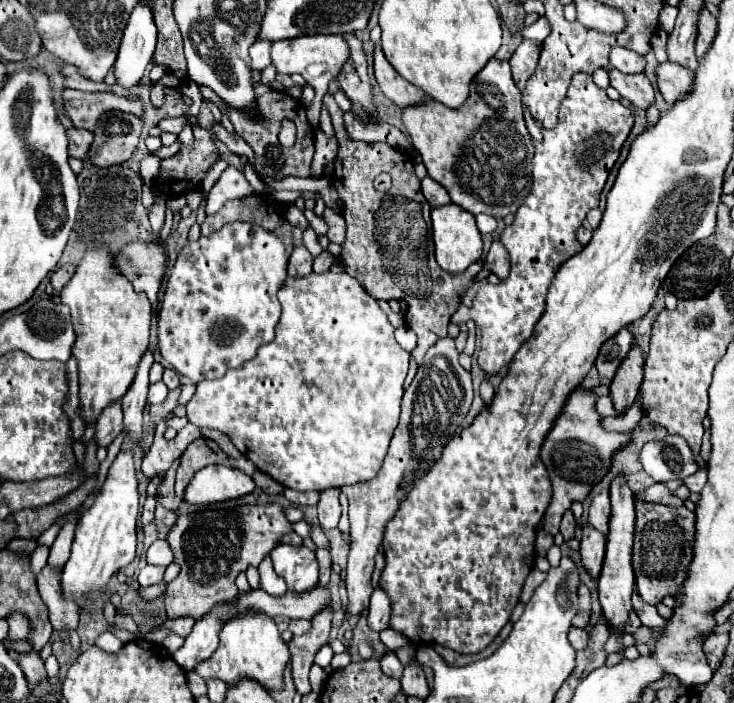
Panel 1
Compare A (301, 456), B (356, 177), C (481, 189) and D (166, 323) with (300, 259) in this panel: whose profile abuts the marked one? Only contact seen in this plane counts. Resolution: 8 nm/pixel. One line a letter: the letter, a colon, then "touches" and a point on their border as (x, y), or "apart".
A: touches (299, 276)
B: apart
C: apart
D: touches (287, 265)

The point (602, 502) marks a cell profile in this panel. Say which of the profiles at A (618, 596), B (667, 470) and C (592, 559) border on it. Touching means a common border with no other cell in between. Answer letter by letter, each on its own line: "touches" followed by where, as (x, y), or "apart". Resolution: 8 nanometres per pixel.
A: touches (610, 513)
B: apart
C: touches (596, 530)

